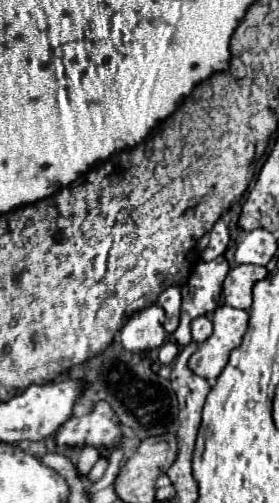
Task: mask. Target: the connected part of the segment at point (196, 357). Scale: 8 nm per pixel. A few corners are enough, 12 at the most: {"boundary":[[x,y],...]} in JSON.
{"boundary":[[231,306],[213,314],[213,334],[189,368],[215,380],[247,332],[249,314]]}

